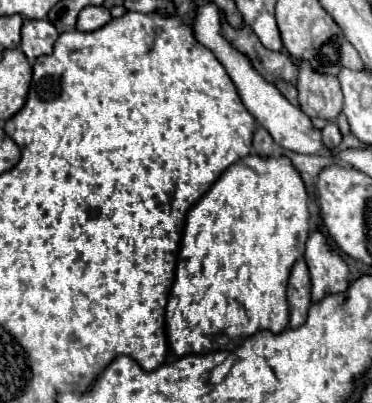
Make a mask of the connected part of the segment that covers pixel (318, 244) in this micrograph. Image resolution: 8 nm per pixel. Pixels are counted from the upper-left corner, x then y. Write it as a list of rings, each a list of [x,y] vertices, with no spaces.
[[[312,232],[306,242],[304,254],[312,278],[312,302],[318,302],[328,294],[346,292],[348,266],[336,252],[332,252],[324,234]]]

